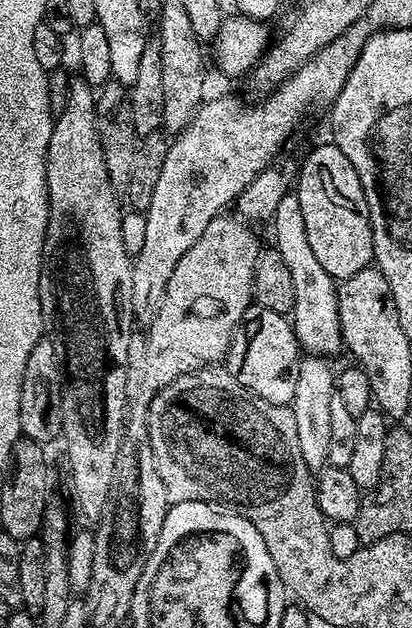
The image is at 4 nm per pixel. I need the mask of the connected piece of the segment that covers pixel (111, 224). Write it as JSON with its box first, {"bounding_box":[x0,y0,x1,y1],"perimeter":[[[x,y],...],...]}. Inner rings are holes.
{"bounding_box":[40,79,134,523],"perimeter":[[[75,79],[68,85],[68,98],[64,101],[64,110],[55,114],[50,135],[50,147],[46,151],[46,187],[48,188],[48,222],[44,236],[44,250],[42,251],[42,267],[40,268],[40,302],[42,315],[46,322],[47,336],[52,338],[54,351],[58,351],[60,367],[64,375],[62,387],[62,442],[68,452],[68,473],[72,476],[72,495],[76,505],[84,517],[89,517],[92,523],[99,522],[108,497],[112,493],[111,484],[114,478],[115,460],[118,456],[119,443],[123,440],[123,429],[126,416],[125,401],[127,399],[127,367],[128,348],[134,334],[134,318],[132,316],[132,262],[126,247],[122,247],[122,208],[118,198],[118,190],[110,183],[110,175],[106,173],[106,158],[102,155],[102,143],[96,126],[96,93],[93,86],[83,79]]]}

